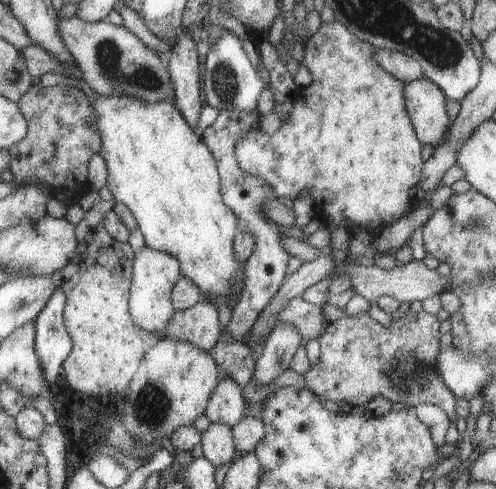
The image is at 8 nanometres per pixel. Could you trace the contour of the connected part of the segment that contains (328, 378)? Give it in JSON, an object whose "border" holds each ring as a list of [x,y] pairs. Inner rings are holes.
{"border":[[[426,311],[418,313],[408,312],[401,318],[393,320],[389,327],[384,327],[368,313],[360,315],[342,316],[331,323],[319,339],[320,357],[319,362],[305,372],[306,388],[311,389],[318,396],[324,397],[332,402],[344,402],[350,406],[367,404],[375,396],[379,395],[393,403],[401,403],[406,407],[415,407],[420,403],[436,405],[446,412],[449,422],[456,423],[456,396],[448,388],[443,377],[440,376],[437,359],[440,352],[440,322],[436,315]]]}

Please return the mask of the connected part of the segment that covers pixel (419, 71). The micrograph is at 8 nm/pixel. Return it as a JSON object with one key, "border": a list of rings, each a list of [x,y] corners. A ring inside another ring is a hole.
{"border":[[[376,49],[376,58],[379,64],[383,65],[384,69],[387,69],[387,71],[395,77],[399,77],[405,85],[414,82],[414,80],[426,78],[419,60],[403,52]]]}

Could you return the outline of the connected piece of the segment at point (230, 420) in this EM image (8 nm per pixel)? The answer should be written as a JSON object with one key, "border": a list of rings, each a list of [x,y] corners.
{"border":[[[221,375],[218,386],[208,400],[205,415],[210,423],[218,422],[233,427],[244,418],[246,406],[243,387],[239,382]]]}

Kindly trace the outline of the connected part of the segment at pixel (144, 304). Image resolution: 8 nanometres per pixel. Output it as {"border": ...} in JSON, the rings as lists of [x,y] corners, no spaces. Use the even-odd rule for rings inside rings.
{"border":[[[144,245],[135,251],[134,277],[131,279],[130,311],[136,324],[146,332],[158,332],[165,337],[168,324],[175,315],[172,291],[182,278],[179,259],[166,251],[158,251]]]}

